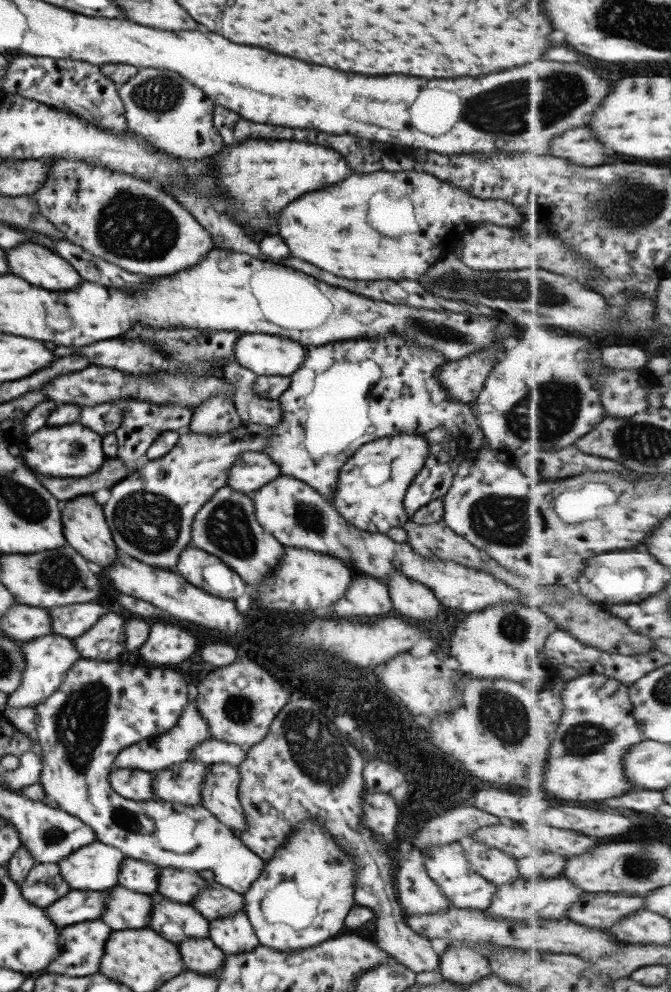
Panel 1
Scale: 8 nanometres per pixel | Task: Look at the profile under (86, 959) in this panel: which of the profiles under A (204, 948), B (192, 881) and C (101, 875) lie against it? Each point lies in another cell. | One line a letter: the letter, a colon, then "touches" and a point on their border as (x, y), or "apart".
A: apart
B: apart
C: apart

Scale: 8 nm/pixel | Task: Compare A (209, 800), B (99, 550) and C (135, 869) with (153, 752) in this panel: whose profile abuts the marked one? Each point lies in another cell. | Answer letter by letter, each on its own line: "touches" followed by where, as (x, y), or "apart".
A: apart
B: apart
C: apart

